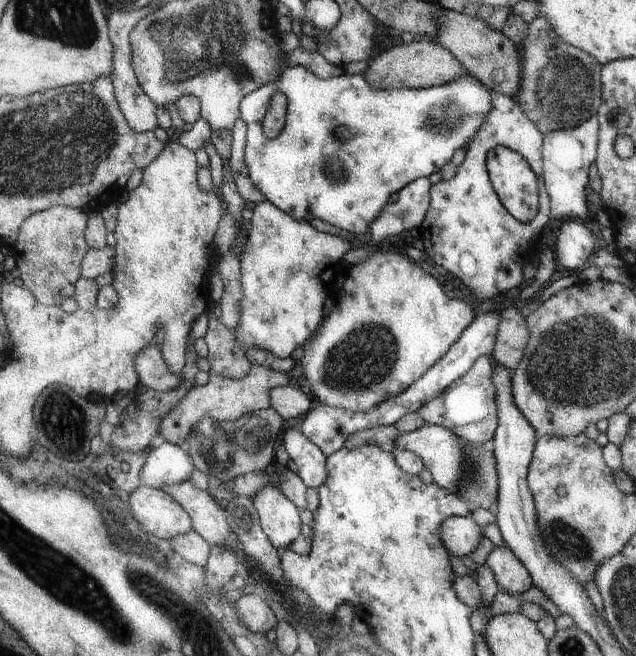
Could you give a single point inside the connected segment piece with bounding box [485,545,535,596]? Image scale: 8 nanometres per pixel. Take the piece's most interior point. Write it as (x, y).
(513, 574)

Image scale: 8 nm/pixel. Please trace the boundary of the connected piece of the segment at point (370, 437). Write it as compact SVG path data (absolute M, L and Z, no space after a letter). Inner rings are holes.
M380 425L374 428L358 430L346 438L344 448L360 448L360 446L379 446L382 450L395 453L396 439L401 432L394 425Z

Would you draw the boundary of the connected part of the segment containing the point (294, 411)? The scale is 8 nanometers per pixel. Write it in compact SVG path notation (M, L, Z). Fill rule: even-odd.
M281 386L271 391L271 407L286 420L302 418L313 409L315 402L300 389Z

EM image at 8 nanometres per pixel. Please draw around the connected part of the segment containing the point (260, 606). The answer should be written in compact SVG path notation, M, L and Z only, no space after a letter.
M256 593L246 594L236 601L236 614L250 632L260 634L276 628L280 621L276 611Z

